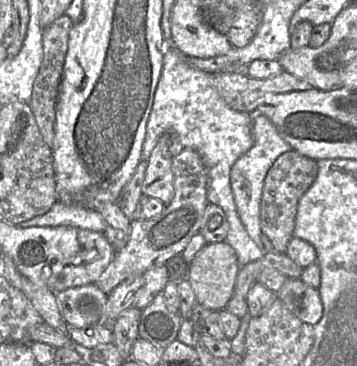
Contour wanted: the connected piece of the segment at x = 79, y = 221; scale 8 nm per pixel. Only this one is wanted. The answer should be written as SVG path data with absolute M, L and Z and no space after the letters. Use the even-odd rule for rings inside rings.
M56 201L45 214L22 222L20 228L70 226L96 232L104 232L103 218L96 210L67 205Z

